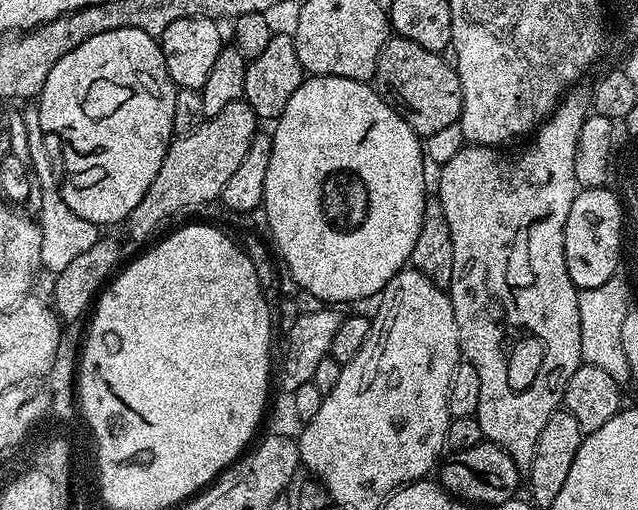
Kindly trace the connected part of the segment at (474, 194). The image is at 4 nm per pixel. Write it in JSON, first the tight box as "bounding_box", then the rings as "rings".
{"bounding_box":[436,92,588,470],"rings":[[[571,92],[559,102],[558,108],[538,126],[536,132],[529,138],[530,146],[527,149],[522,149],[519,153],[505,153],[507,150],[502,147],[493,145],[471,145],[467,144],[460,151],[460,155],[455,155],[452,159],[448,159],[448,163],[444,163],[437,170],[438,173],[438,193],[436,199],[444,207],[444,215],[448,215],[448,227],[452,231],[452,279],[448,286],[450,302],[452,303],[452,311],[456,315],[456,331],[458,332],[458,347],[461,356],[469,361],[472,367],[476,367],[476,375],[480,375],[480,403],[478,404],[478,412],[476,414],[480,423],[480,431],[485,440],[491,441],[493,445],[498,445],[504,451],[508,451],[508,455],[512,455],[512,459],[517,463],[519,470],[529,470],[532,459],[536,455],[536,439],[540,439],[540,431],[544,431],[544,423],[548,423],[548,419],[552,419],[552,415],[563,404],[566,396],[566,384],[568,379],[572,379],[572,375],[577,371],[578,366],[583,364],[581,357],[581,327],[580,327],[580,307],[577,306],[579,289],[572,283],[572,279],[568,275],[568,267],[566,266],[566,256],[564,255],[564,227],[568,223],[568,211],[572,211],[572,199],[574,194],[578,192],[580,186],[576,179],[576,167],[574,160],[576,159],[576,143],[580,135],[580,127],[584,127],[584,119],[588,116],[588,97],[585,92]]]}

